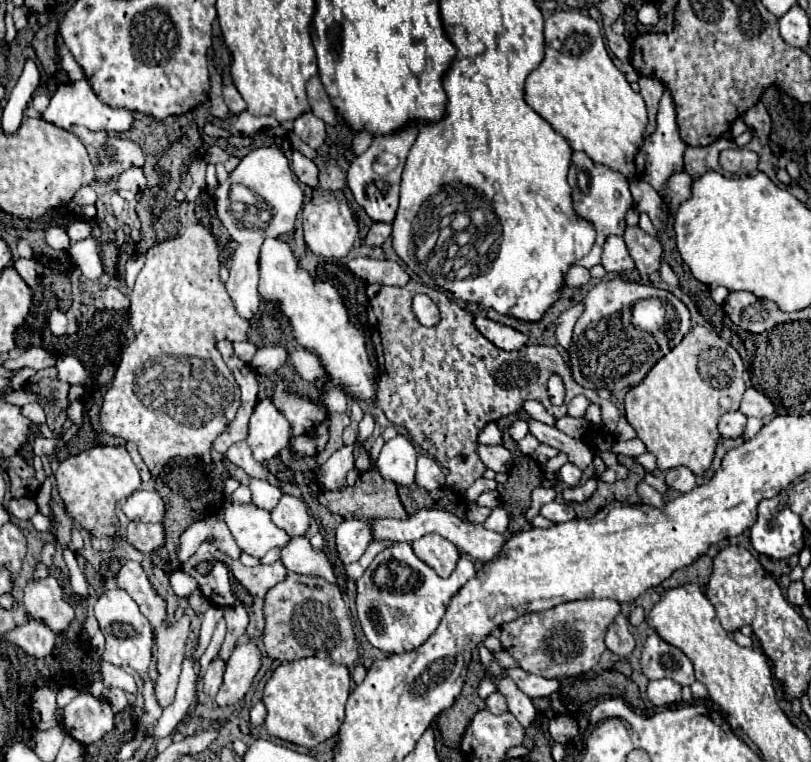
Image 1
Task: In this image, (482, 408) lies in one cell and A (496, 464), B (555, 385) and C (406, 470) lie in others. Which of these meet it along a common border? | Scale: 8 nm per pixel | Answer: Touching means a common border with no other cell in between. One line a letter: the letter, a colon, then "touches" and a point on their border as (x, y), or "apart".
A: touches (479, 457)
B: touches (564, 389)
C: touches (411, 439)

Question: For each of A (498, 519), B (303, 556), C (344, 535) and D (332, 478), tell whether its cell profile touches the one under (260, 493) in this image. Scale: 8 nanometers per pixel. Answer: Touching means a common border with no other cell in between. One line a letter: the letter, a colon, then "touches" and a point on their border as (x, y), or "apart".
A: apart
B: apart
C: apart
D: apart

